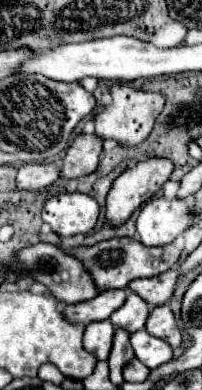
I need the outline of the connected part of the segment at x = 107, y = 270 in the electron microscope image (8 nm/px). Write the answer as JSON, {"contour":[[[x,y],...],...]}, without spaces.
{"contour":[[[112,238],[94,246],[80,246],[80,248],[66,248],[66,252],[70,252],[72,256],[76,256],[84,268],[92,274],[92,278],[96,280],[96,286],[104,292],[104,290],[116,290],[116,288],[126,288],[128,282],[136,280],[136,278],[152,278],[158,276],[166,270],[170,270],[172,266],[178,264],[182,250],[178,250],[174,244],[170,246],[160,246],[160,248],[152,248],[152,246],[144,246],[140,240],[136,238]]]}

